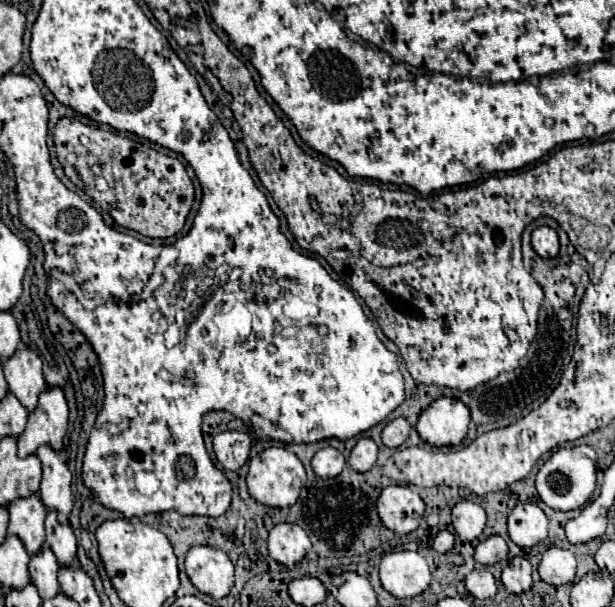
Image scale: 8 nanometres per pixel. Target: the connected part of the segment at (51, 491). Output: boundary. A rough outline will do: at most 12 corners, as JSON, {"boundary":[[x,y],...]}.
{"boundary":[[50,444],[42,460],[40,498],[68,524],[74,508],[72,472]]}

